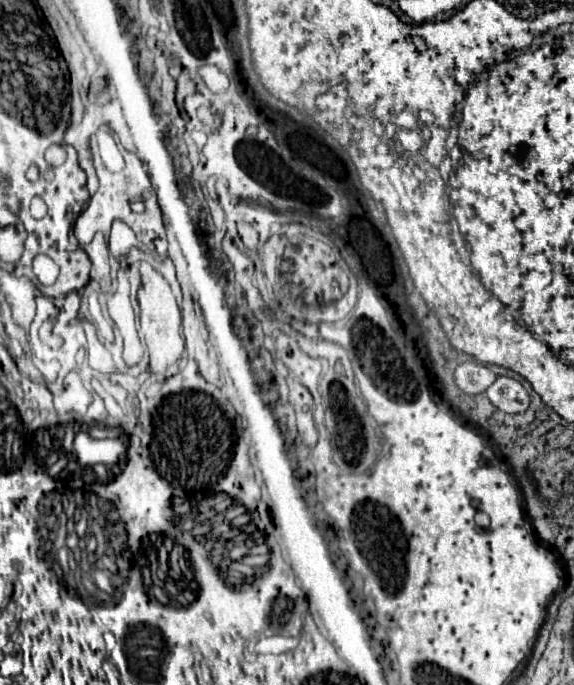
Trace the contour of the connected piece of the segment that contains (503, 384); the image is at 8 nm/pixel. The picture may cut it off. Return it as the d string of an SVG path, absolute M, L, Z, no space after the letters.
M497 376L497 380L487 388L487 398L495 408L507 414L521 414L529 408L529 394L519 380L509 376Z

